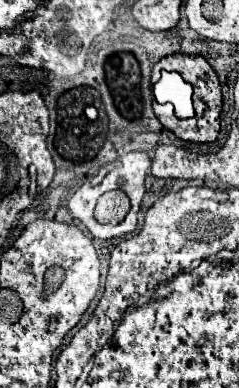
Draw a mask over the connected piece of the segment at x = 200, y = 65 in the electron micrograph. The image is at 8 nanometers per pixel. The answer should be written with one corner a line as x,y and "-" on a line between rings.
170,54
164,56
158,64
158,68
168,68
176,70
182,74
182,78
188,78
188,82
194,86
194,110
196,116
190,120
180,120
180,122
168,122
166,128
170,128
178,138
190,140
190,142
214,142
220,132
220,112
222,112
222,92
220,92
220,80
212,66
196,54

